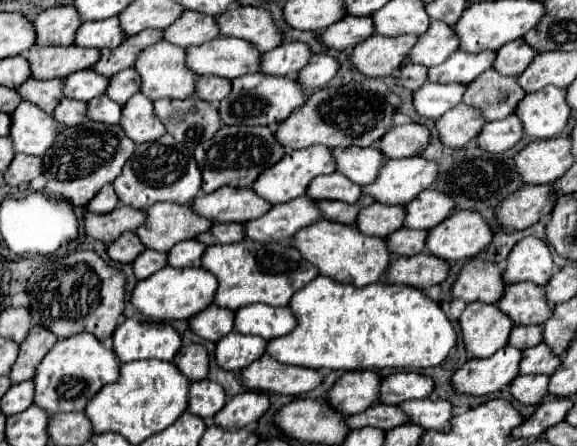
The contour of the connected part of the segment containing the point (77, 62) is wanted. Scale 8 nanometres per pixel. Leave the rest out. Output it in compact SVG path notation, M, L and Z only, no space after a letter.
M33 47L27 61L33 79L63 79L69 73L89 69L99 59L99 49L87 47Z

